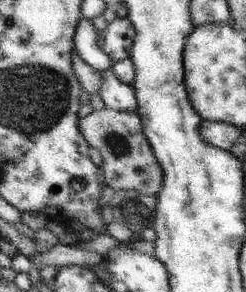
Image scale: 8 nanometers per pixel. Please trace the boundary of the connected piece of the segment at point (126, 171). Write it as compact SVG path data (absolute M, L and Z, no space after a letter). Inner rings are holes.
M106 106L100 110L93 110L88 116L80 119L80 132L86 138L89 146L93 146L96 150L99 150L103 156L101 167L108 187L113 188L115 191L135 190L146 196L158 196L158 192L160 192L160 188L164 184L164 172L162 172L162 166L156 160L150 142L144 136L138 110L122 111L109 109Z

